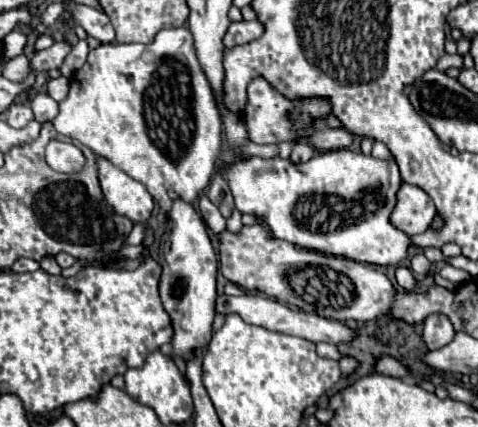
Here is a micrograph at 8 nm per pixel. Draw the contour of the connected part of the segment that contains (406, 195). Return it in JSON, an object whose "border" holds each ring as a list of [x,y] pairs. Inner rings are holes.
{"border":[[[401,183],[397,191],[397,203],[391,211],[391,223],[397,229],[411,235],[425,233],[435,213],[437,207],[431,203],[431,197],[423,189],[409,183]]]}

